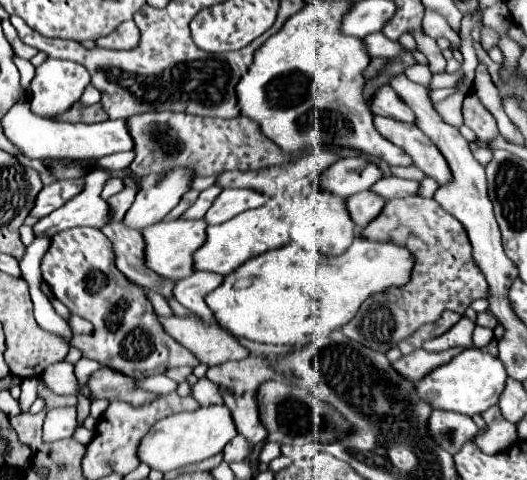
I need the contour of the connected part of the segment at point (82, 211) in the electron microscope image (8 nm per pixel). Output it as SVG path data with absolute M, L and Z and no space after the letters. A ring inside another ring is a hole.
M92 170L86 176L86 190L78 198L66 202L66 206L54 210L52 214L38 220L34 226L36 236L54 236L56 232L74 228L74 226L92 226L102 228L110 224L111 213L106 201L100 198L102 186L108 180L108 174Z

